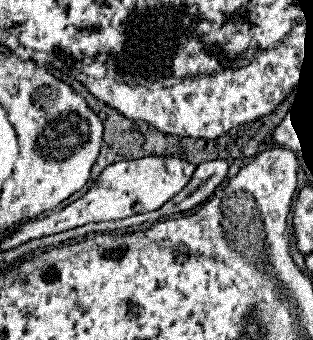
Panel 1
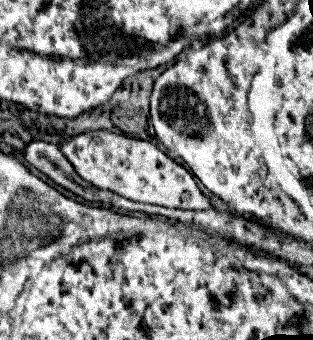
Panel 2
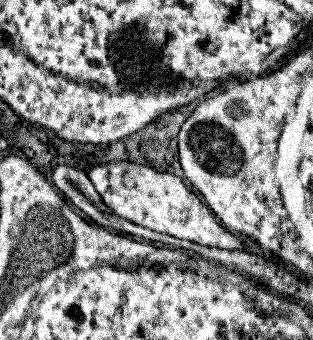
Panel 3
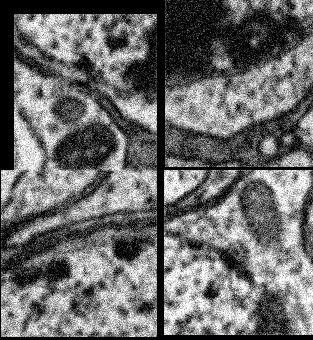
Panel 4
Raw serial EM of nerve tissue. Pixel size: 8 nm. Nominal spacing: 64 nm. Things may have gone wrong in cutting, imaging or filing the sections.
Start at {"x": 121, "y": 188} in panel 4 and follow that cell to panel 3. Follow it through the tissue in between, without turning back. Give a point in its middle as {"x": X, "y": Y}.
{"x": 158, "y": 201}

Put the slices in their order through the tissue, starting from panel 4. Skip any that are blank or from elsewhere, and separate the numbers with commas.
4, 1, 3, 2

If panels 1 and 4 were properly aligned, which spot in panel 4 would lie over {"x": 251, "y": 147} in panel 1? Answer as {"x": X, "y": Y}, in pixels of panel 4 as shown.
{"x": 270, "y": 144}

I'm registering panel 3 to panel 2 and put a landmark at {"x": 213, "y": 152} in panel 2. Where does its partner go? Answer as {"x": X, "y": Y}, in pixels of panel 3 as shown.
{"x": 237, "y": 192}

